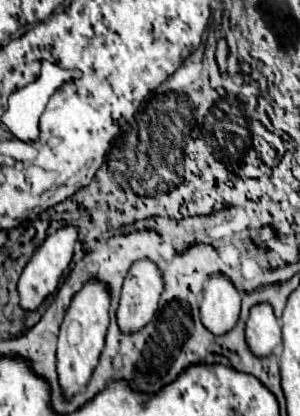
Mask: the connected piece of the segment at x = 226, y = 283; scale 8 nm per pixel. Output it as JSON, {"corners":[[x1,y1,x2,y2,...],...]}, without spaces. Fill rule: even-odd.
{"corners":[[212,276,204,290,200,320,214,336,228,334,240,318,240,294,226,276]]}

